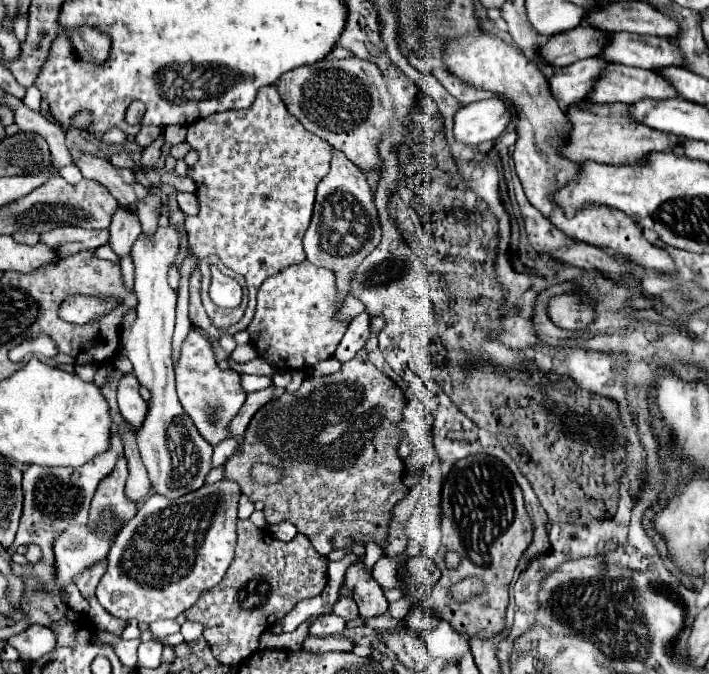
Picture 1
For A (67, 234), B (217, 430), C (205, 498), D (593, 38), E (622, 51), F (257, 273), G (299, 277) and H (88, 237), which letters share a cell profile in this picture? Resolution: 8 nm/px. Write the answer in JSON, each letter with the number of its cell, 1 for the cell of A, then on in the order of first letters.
{"A":1,"B":2,"C":3,"D":4,"E":5,"F":6,"G":7,"H":1}

